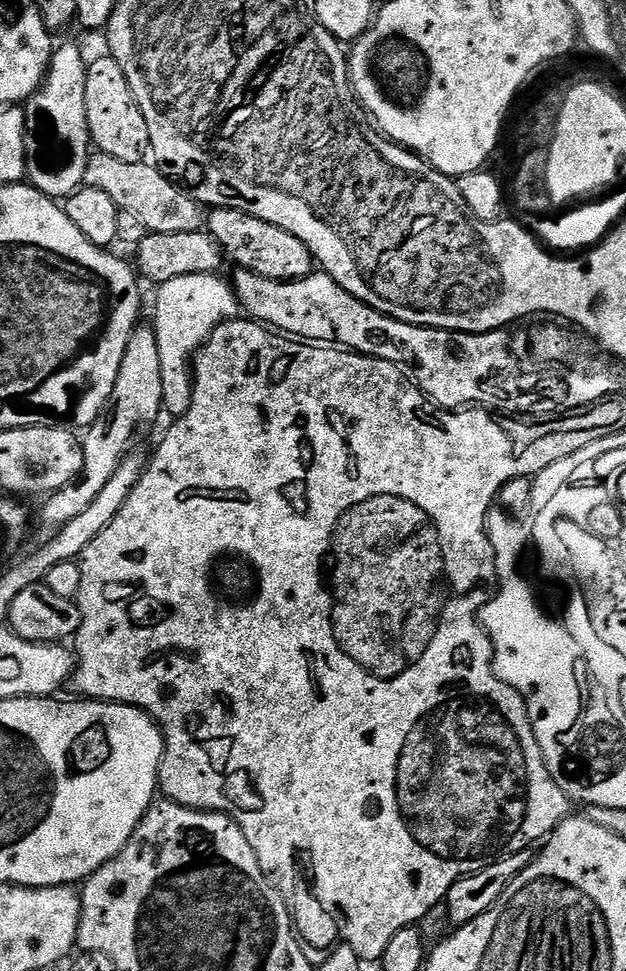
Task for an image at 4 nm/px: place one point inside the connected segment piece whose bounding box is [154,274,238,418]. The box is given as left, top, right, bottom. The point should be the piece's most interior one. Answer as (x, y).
(188, 309)

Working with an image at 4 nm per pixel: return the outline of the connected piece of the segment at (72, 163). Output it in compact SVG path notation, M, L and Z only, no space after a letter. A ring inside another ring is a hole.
M64 44L52 53L44 82L23 105L27 183L43 196L67 198L84 184L86 162L93 147L86 118L88 64L76 44Z

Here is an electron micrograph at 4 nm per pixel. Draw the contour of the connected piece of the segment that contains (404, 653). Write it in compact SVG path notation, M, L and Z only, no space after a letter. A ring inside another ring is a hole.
M372 492L372 496L348 504L336 516L336 524L328 532L328 544L324 544L324 556L320 556L320 588L324 588L324 600L328 600L328 632L332 632L332 644L336 644L336 652L348 664L356 664L376 684L396 684L408 672L416 672L420 660L428 656L428 648L436 644L448 608L456 600L464 600L464 596L476 596L476 592L484 592L484 597L491 600L497 584L497 580L484 580L484 588L456 588L456 580L448 572L444 532L440 532L436 516L424 504L416 504L416 500L400 496L400 492Z

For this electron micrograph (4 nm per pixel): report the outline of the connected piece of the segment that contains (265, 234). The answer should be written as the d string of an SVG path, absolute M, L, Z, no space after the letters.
M233 208L211 209L206 216L207 231L215 237L227 257L241 268L276 281L301 280L314 270L312 252L298 238L273 223L254 218Z

